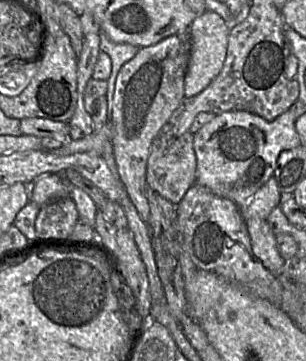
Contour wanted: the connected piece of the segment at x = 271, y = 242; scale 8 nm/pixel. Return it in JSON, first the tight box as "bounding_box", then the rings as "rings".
{"bounding_box":[246,218,286,274],"rings":[[[248,218],[246,224],[254,255],[267,270],[273,274],[281,273],[286,261],[279,253],[275,235],[267,220]]]}

